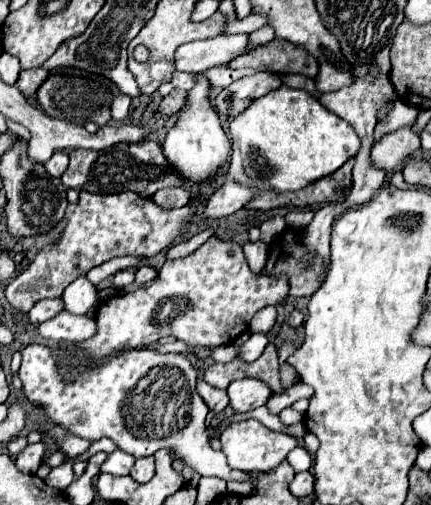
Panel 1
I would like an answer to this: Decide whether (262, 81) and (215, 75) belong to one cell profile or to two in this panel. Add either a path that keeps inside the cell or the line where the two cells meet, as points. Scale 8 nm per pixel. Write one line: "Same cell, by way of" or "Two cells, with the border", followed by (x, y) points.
Two cells, with the border (223, 88), (227, 88), (227, 86), (241, 78), (245, 78), (245, 76), (253, 76), (257, 72), (266, 71)

